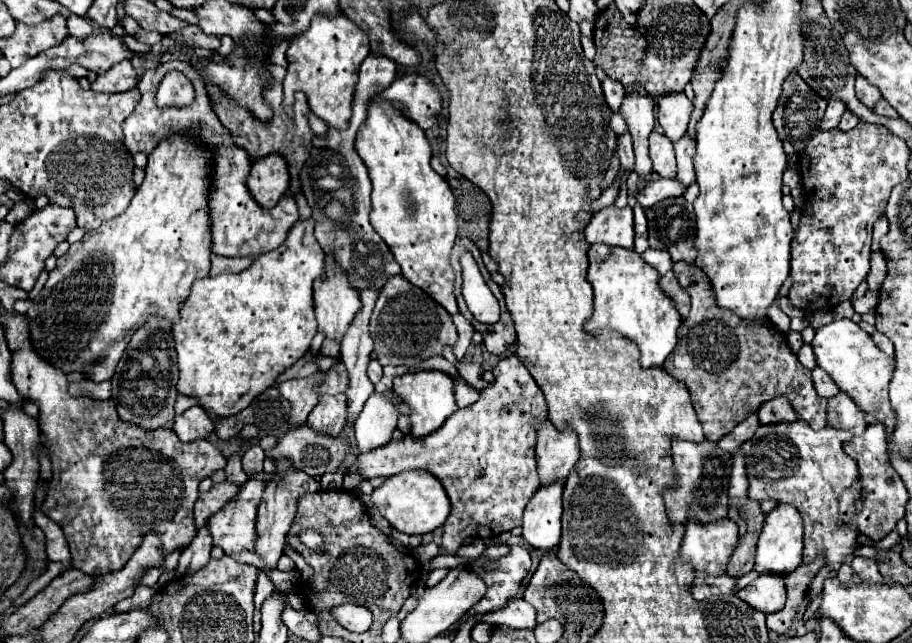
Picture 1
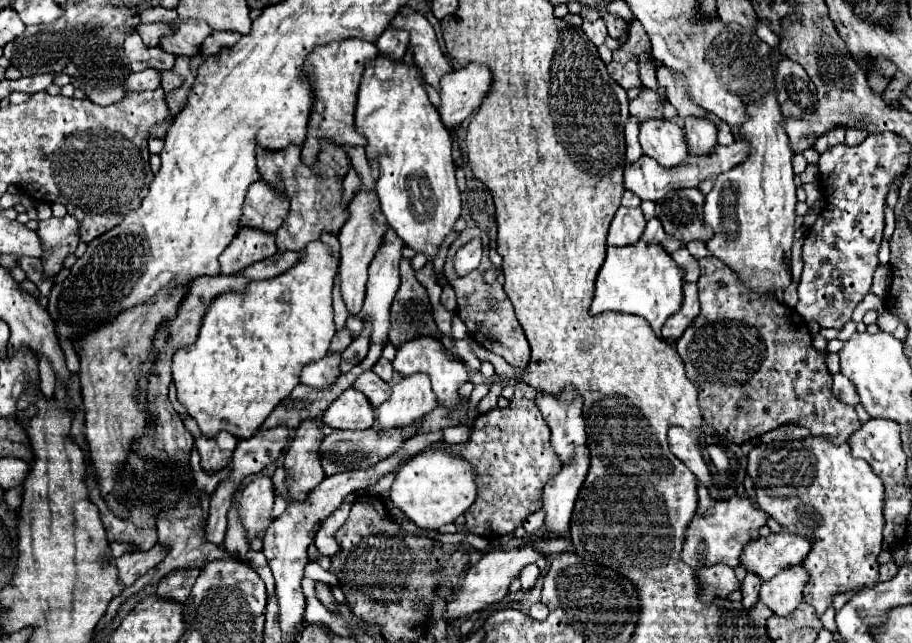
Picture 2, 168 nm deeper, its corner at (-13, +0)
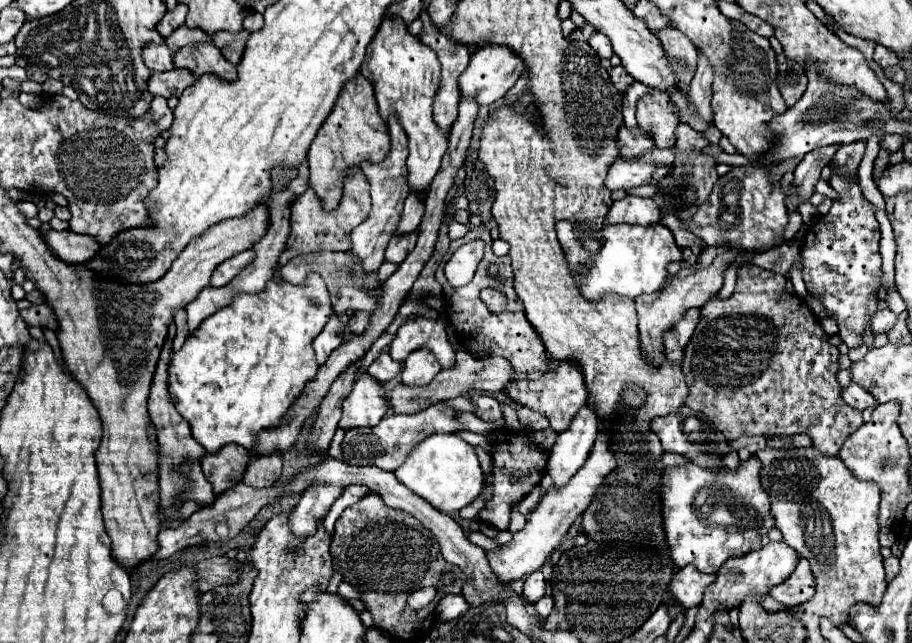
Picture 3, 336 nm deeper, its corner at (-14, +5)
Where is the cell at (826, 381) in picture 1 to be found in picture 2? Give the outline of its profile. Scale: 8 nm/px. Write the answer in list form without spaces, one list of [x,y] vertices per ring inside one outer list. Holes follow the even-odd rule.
[[[835,374],[835,376],[833,376],[833,394],[835,394],[841,402],[845,402],[845,404],[849,404],[849,406],[857,406],[857,404],[859,404],[859,394],[855,392],[853,384],[851,384],[843,374]]]

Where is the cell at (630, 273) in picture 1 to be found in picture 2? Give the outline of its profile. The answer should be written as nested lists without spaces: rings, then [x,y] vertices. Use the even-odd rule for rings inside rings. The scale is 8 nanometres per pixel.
[[[637,240],[627,246],[607,246],[607,258],[597,274],[591,314],[617,310],[645,318],[653,332],[661,336],[665,320],[681,308],[683,302],[683,268],[659,244]]]

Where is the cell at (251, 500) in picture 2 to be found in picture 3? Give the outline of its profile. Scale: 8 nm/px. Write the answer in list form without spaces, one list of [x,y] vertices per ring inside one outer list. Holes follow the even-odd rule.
[[[268,455],[268,457],[256,457],[254,461],[248,463],[242,483],[250,485],[250,487],[272,487],[278,477],[282,473],[282,457],[276,455]]]

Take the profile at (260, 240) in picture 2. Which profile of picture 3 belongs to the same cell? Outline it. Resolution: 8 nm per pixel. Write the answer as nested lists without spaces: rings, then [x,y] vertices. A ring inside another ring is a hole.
[[[246,249],[246,251],[238,253],[238,255],[234,255],[232,259],[226,259],[222,265],[218,265],[218,267],[214,269],[210,285],[214,285],[214,287],[226,285],[226,283],[228,283],[230,279],[234,279],[234,277],[244,269],[244,265],[248,265],[252,259],[254,259],[254,249]]]

